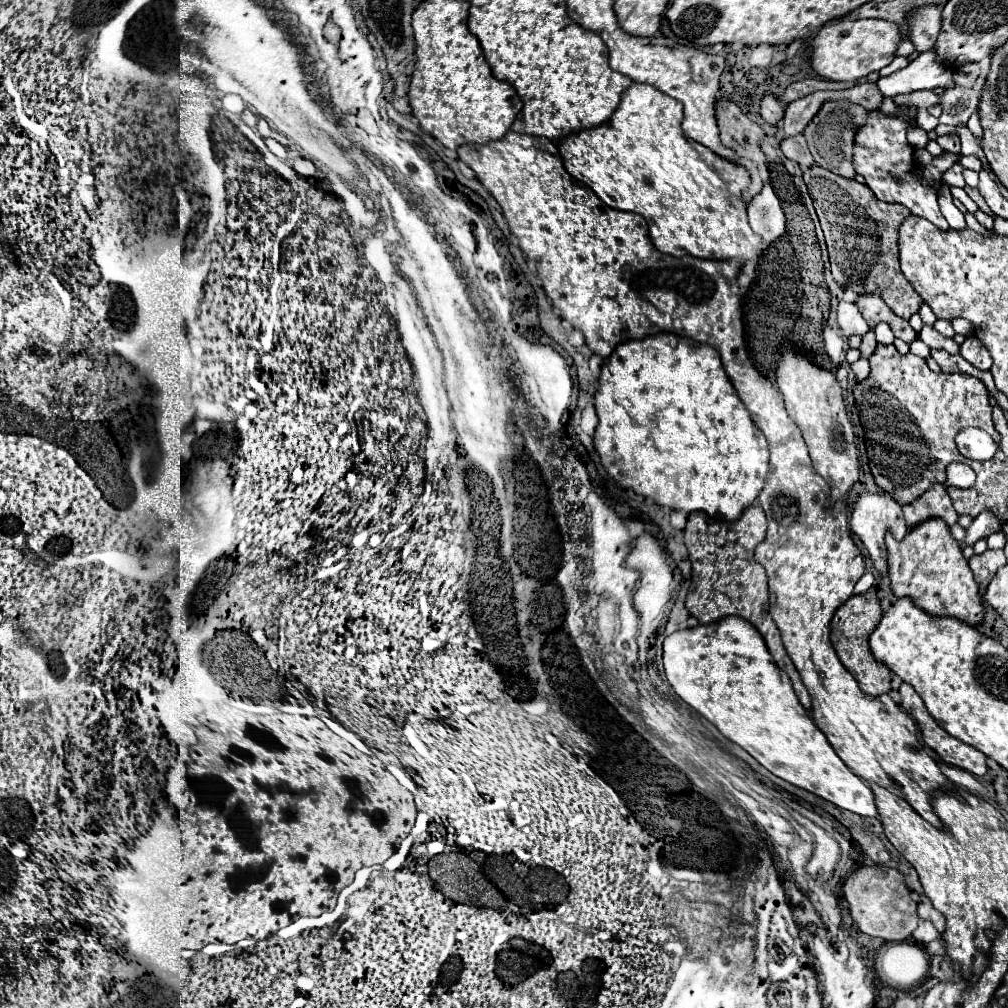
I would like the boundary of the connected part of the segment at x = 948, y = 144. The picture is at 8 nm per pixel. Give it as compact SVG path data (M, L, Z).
M943 135L943 137L937 137L937 143L939 143L941 149L947 151L947 153L960 153L961 142L957 135Z

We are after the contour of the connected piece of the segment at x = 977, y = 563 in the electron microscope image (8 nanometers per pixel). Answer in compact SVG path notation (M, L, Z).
M991 551L985 555L975 555L969 559L969 569L975 575L975 581L979 585L979 595L985 593L985 587L989 585L989 581L995 577L997 569L1005 565L1005 555L1001 555L1003 551Z

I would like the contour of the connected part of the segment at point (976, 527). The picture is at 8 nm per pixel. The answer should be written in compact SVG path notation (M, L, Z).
M983 511L977 519L973 519L973 523L967 527L967 533L965 533L965 539L961 543L961 547L965 545L975 545L977 539L981 537L987 537L995 531L1001 529L1001 521L991 513L991 511Z

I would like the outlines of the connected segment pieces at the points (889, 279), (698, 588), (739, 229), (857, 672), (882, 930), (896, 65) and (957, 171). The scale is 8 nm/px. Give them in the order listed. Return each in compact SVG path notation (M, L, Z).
M811 167L803 173L803 179L825 233L835 283L857 295L879 295L901 319L909 319L917 313L923 299L905 283L897 267L897 231L911 211L903 205L879 201L867 185L833 175L821 167Z
M751 505L737 521L713 521L709 515L701 511L691 513L685 527L685 547L689 551L693 575L685 607L703 625L713 623L715 619L727 615L739 615L751 625L755 625L757 631L763 635L775 665L789 675L801 705L811 713L811 697L781 643L777 625L769 615L769 591L767 591L765 569L753 557L755 547L761 543L761 539L765 539L765 531L767 531L767 519L759 505Z
M631 83L621 93L619 107L605 123L567 135L559 141L559 153L567 173L593 189L605 205L643 215L649 223L653 245L661 253L673 257L693 255L713 261L733 257L745 261L755 259L761 249L761 237L751 231L745 203L741 199L743 189L749 185L749 173L741 165L733 165L719 155L711 155L707 147L685 137L681 131L681 119L683 107L679 101L649 85Z
M873 591L861 593L861 595L851 595L833 615L831 619L831 643L833 649L837 653L837 657L841 659L841 663L847 667L847 671L857 679L859 687L863 693L869 695L879 695L879 693L889 693L889 683L891 683L891 671L887 669L887 665L879 663L871 649L869 649L869 635L875 631L875 627L879 625L883 617L879 599Z
M863 865L853 871L843 883L843 895L849 903L849 911L857 927L871 937L885 941L907 941L917 927L917 903L911 899L911 891L905 885L903 873L881 865Z
M896 56L889 65L883 67L883 69L879 71L879 75L880 77L885 77L895 71L903 69L903 67L907 67L907 65L909 65L909 59L905 59L905 57L902 56Z
M951 167L949 171L945 171L943 177L941 177L943 185L947 185L947 187L965 187L965 179L963 179L961 171L963 171L961 167Z

